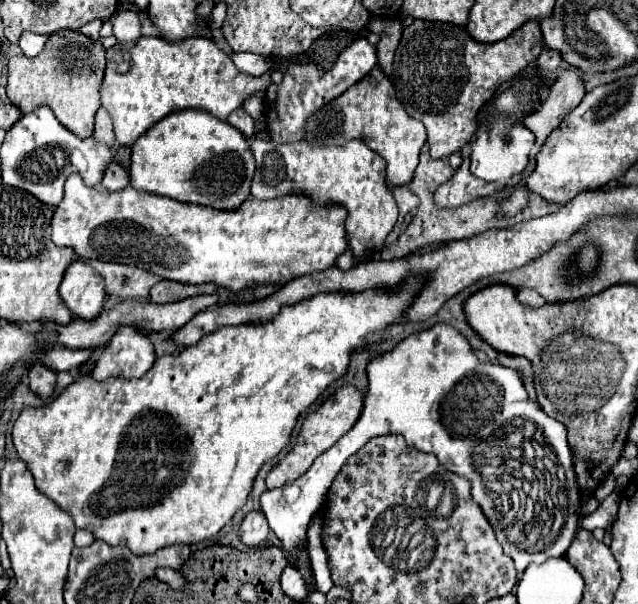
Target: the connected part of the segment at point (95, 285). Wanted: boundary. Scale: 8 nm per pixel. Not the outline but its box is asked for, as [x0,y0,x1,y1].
[59,261,105,319]

